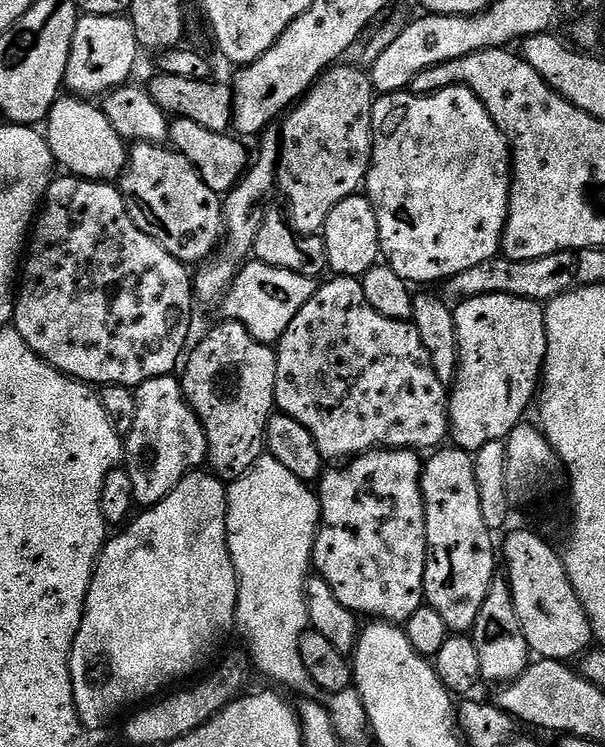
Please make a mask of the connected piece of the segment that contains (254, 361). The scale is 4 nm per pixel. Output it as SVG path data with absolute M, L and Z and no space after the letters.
M237 320L220 322L194 348L183 365L184 396L204 427L211 475L231 482L265 455L268 419L276 408L276 348L255 340Z

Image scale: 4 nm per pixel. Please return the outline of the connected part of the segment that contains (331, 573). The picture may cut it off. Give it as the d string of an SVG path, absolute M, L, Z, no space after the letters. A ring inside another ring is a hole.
M377 448L374 452L364 452L360 456L351 457L343 466L332 466L323 473L318 481L318 495L320 498L320 531L316 533L316 541L312 547L312 568L315 575L322 577L334 590L334 598L342 602L350 611L364 618L375 618L380 622L387 622L397 626L407 625L408 619L419 608L425 607L424 575L428 565L428 535L426 534L426 510L420 489L420 473L422 460L411 448Z

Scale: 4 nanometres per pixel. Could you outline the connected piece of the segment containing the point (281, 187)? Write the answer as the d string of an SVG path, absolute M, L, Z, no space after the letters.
M333 66L304 93L302 99L287 113L283 119L282 139L280 141L280 161L276 170L276 183L279 195L284 195L284 200L289 204L286 208L286 215L292 222L292 229L300 233L301 236L314 236L323 229L326 218L330 218L330 210L338 206L347 196L355 196L361 191L368 174L368 164L372 161L372 101L374 93L372 91L372 81L367 71L359 72L356 68L340 68L344 66Z

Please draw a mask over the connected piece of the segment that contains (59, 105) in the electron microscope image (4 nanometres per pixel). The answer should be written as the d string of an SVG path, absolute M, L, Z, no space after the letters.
M61 98L48 112L46 135L53 161L64 167L65 173L82 180L112 182L119 177L128 164L129 145L110 126L103 107L96 108L92 102L80 98Z

